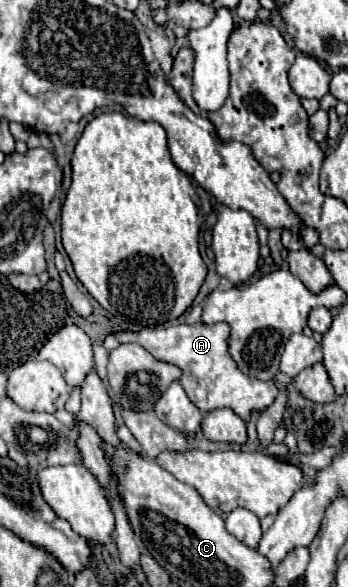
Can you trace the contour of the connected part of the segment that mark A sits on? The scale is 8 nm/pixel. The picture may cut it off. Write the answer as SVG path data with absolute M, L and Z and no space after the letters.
M181 323L163 329L141 329L137 333L123 331L115 333L115 337L119 339L119 343L139 343L155 359L177 365L183 371L179 381L187 397L199 411L209 413L227 407L239 413L243 421L249 421L253 411L263 411L273 403L277 389L273 381L259 381L239 371L239 367L235 365L235 361L231 361L231 355L227 353L227 333L231 333L231 327L223 323L213 323L213 325Z

